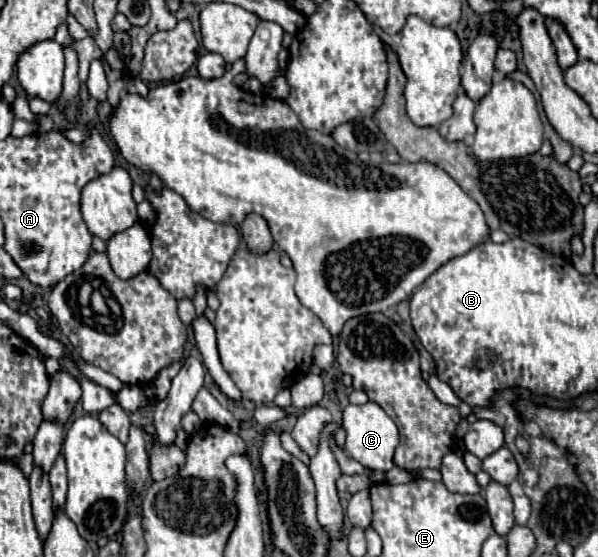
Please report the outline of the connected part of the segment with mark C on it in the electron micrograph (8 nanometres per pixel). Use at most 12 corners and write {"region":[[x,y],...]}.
{"region":[[373,401],[347,405],[345,451],[387,473],[399,445],[395,421]]}

